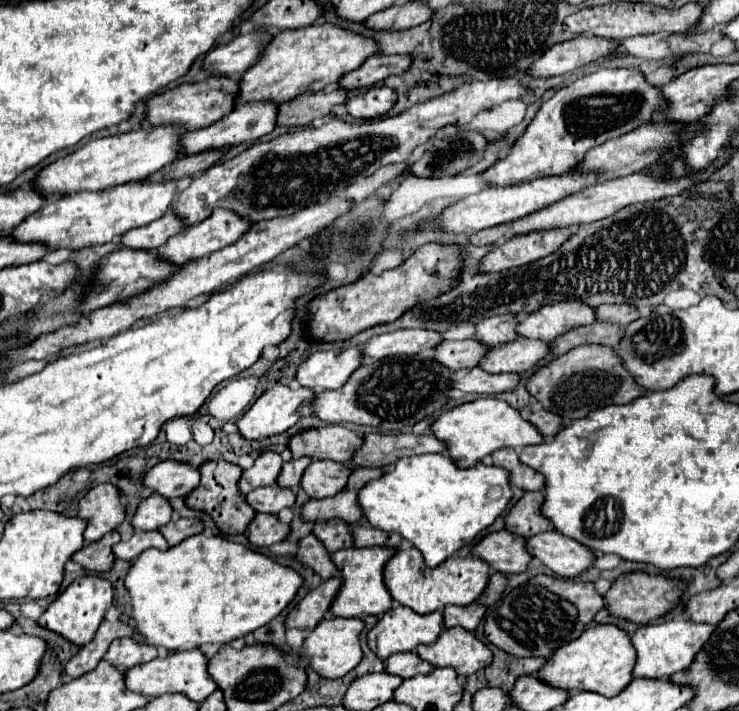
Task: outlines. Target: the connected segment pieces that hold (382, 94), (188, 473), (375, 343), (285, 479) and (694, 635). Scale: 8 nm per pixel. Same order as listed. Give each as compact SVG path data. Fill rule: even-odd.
M379 84L379 86L369 88L369 90L363 92L363 94L351 96L351 98L345 102L345 108L347 108L347 112L349 112L353 118L373 120L373 118L379 118L379 116L387 114L387 112L393 108L395 102L397 102L395 90Z
M163 460L155 464L143 478L143 484L165 498L191 494L199 486L199 468L179 460Z
M395 330L389 334L381 334L371 338L363 350L365 356L373 360L381 360L397 354L417 354L423 350L437 348L443 342L443 334L435 330Z
M297 458L297 460L285 462L285 464L283 464L283 470L281 470L281 474L279 474L277 484L279 484L279 486L285 486L285 488L295 488L295 486L299 486L301 476L303 476L305 468L307 468L311 462L313 462L311 458Z
M671 620L663 624L653 624L653 626L641 626L631 642L637 650L637 664L635 664L635 678L657 678L657 680L667 680L675 672L683 672L689 668L697 652L705 646L705 642L711 638L711 634L717 630L713 624L703 624L703 622L691 622L691 620Z

